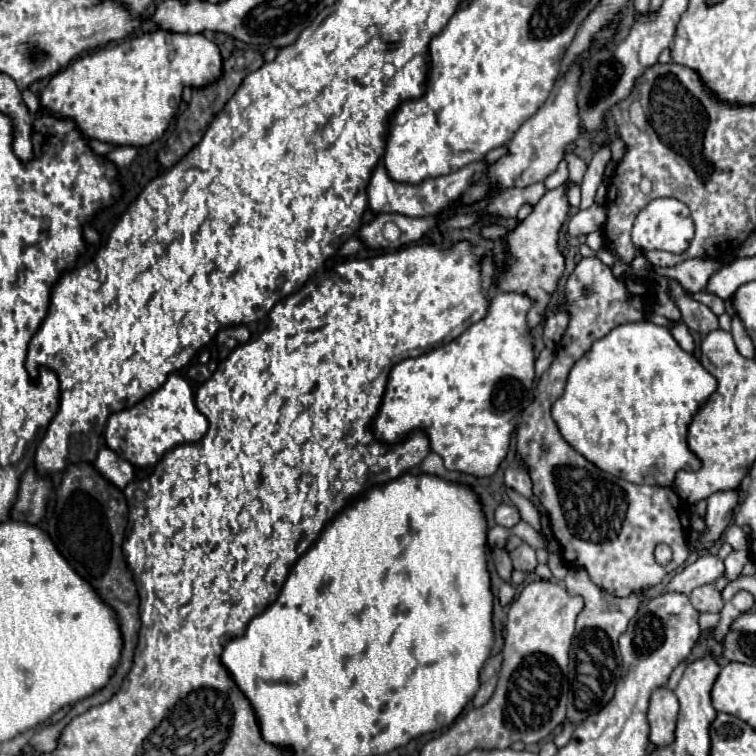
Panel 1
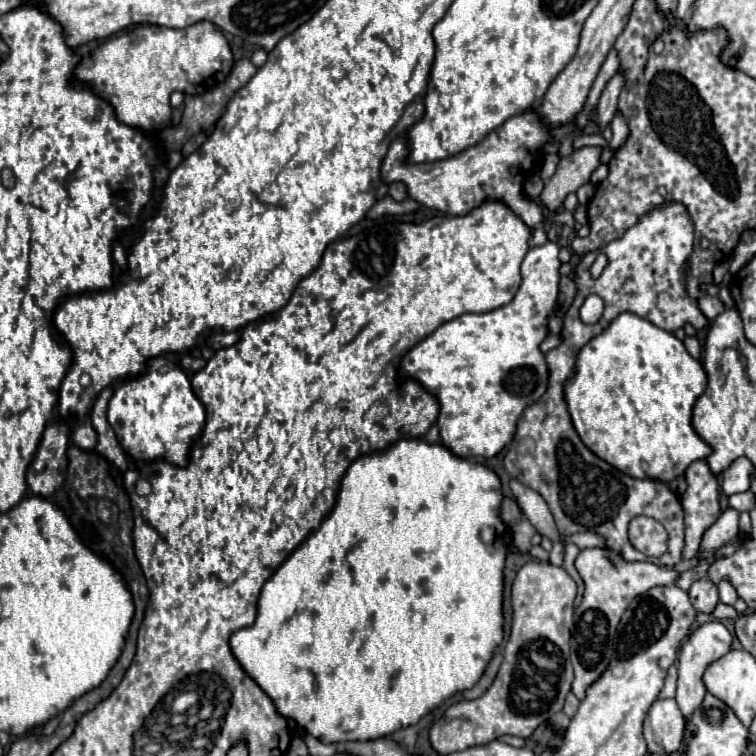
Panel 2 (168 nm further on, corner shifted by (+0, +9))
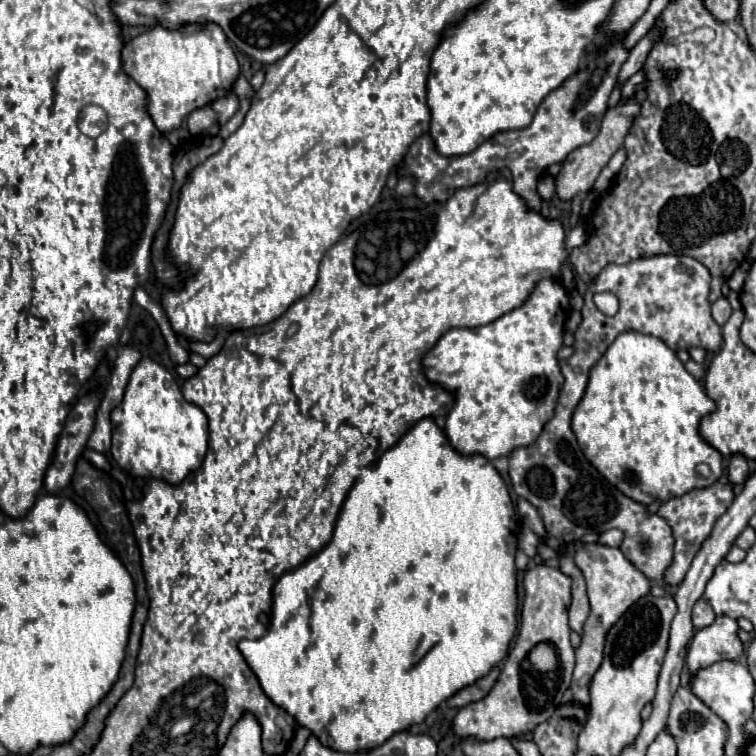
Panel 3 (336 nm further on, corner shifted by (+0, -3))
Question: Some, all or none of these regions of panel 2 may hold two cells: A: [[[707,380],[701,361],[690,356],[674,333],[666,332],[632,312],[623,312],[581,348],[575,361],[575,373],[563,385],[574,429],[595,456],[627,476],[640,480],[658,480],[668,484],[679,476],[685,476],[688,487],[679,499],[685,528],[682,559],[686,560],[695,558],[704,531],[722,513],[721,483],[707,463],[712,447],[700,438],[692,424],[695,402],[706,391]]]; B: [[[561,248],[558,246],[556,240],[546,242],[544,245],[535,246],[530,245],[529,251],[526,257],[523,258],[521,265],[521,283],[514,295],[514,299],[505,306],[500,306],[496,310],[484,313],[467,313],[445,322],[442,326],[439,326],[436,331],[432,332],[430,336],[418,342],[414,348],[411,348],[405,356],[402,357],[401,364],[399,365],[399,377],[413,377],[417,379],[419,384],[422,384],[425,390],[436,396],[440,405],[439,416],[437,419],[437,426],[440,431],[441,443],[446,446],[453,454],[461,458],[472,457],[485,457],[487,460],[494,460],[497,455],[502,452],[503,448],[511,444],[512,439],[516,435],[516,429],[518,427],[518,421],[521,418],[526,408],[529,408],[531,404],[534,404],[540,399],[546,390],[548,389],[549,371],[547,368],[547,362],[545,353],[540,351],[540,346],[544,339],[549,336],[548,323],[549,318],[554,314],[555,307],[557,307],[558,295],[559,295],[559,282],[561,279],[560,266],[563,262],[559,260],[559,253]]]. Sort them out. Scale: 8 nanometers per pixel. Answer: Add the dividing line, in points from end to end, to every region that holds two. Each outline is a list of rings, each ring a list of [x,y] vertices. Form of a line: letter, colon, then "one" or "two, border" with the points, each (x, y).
A: two, border (706, 459), (694, 461), (685, 470), (684, 475)
B: one

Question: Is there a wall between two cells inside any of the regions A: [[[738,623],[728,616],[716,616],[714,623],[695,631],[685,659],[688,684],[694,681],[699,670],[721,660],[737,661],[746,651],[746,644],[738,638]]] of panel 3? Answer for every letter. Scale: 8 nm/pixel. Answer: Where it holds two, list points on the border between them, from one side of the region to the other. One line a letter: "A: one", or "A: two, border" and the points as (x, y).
A: one

